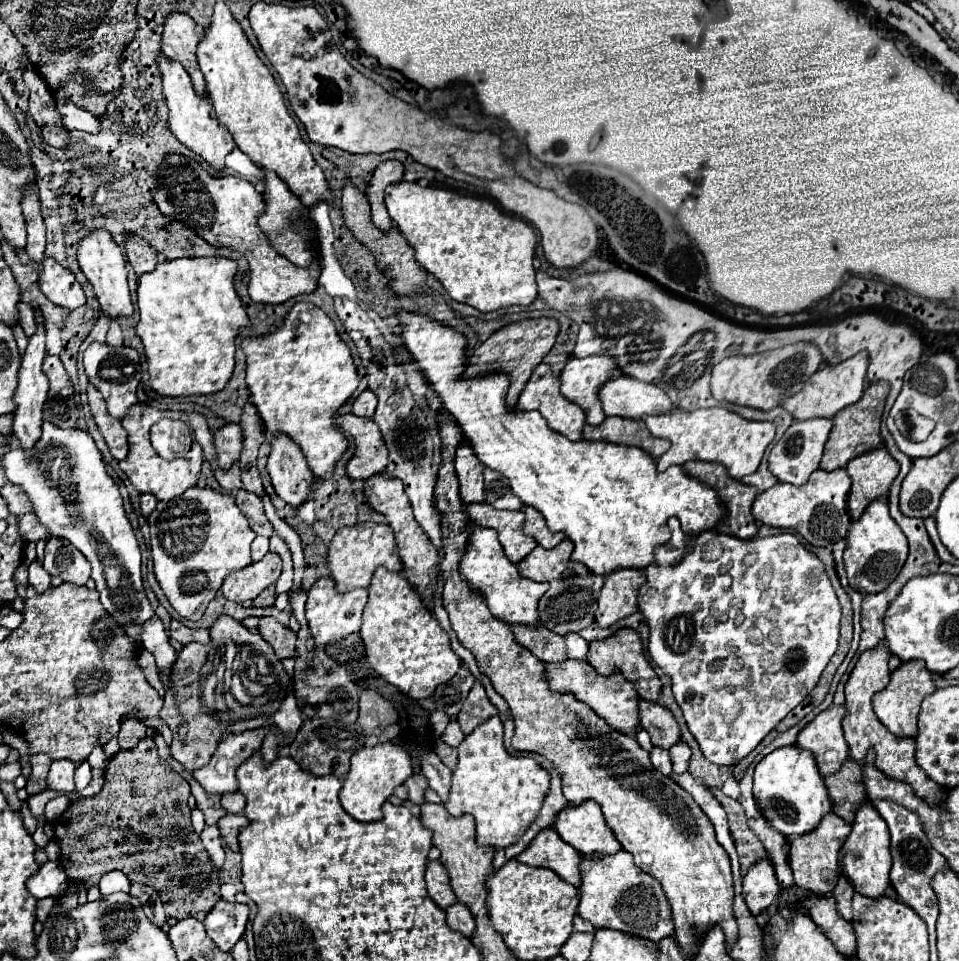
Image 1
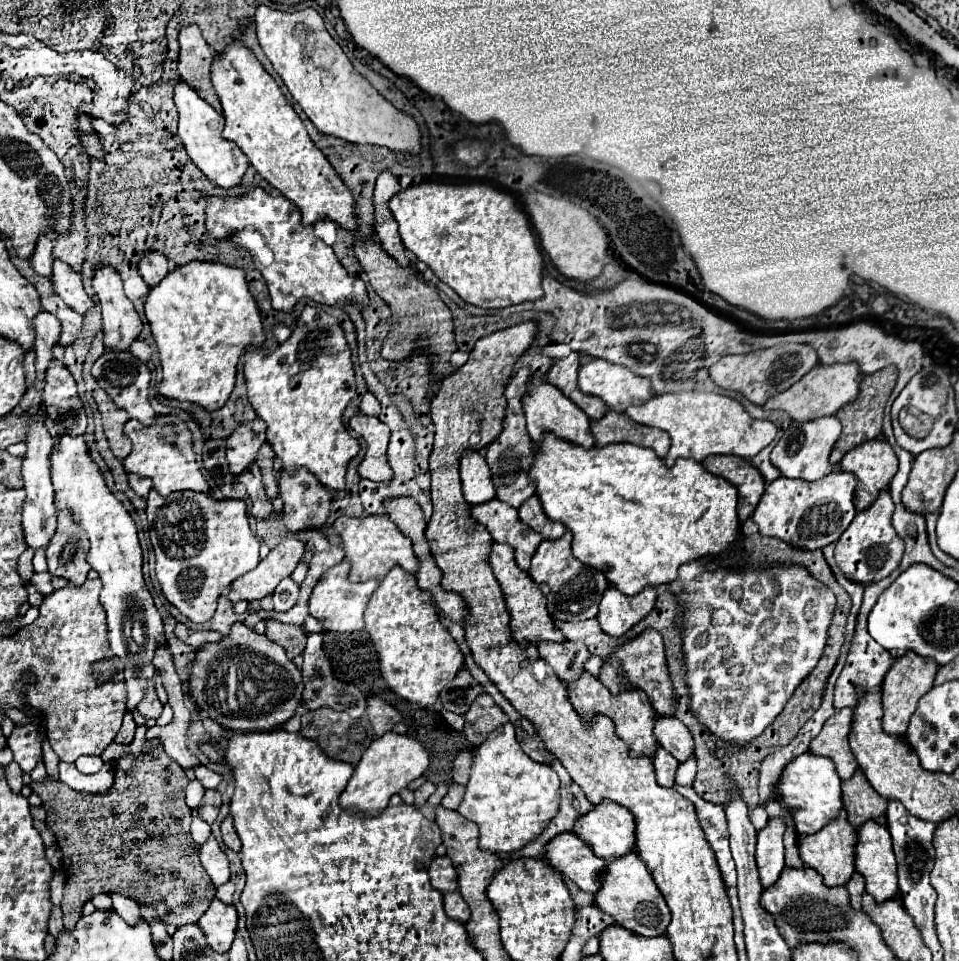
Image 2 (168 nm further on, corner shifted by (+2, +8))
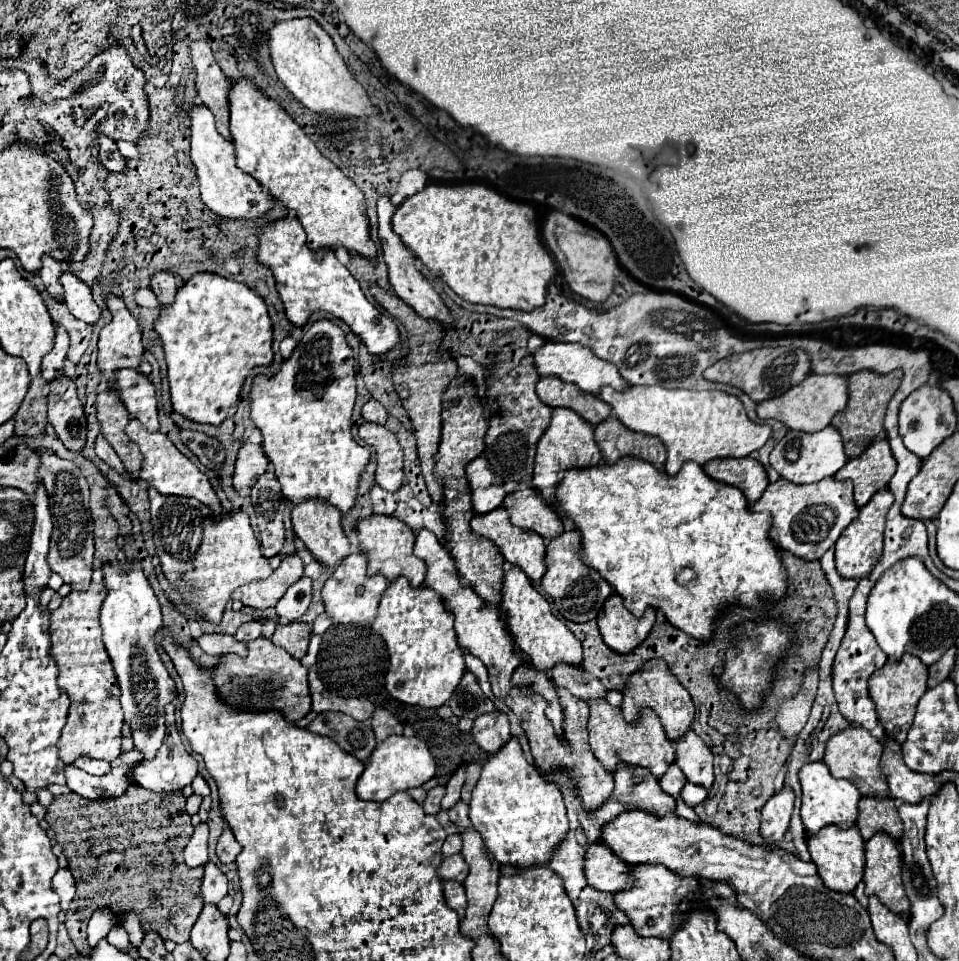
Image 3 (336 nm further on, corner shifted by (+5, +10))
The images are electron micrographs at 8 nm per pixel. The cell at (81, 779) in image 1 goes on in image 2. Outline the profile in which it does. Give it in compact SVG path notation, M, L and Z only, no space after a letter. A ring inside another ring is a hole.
M79 757L77 761L75 761L75 767L81 771L81 773L85 773L85 775L89 775L89 773L95 773L95 771L99 771L101 767L103 767L103 759L101 757Z

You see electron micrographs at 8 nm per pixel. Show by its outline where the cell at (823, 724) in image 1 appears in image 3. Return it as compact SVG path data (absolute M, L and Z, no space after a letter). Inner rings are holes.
M854 725L850 729L830 737L830 741L826 743L824 763L828 765L830 773L836 779L848 779L850 783L856 785L856 789L862 795L884 799L884 797L890 797L890 793L888 793L888 785L884 781L884 775L880 773L880 753L882 753L882 743L876 737L872 737L868 729Z

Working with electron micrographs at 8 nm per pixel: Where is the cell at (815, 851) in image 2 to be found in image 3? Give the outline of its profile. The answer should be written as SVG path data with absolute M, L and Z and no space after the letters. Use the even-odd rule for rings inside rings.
M828 825L808 839L808 849L828 889L834 889L838 893L852 893L856 885L862 881L866 859L864 859L864 841L856 827L842 829L838 825Z

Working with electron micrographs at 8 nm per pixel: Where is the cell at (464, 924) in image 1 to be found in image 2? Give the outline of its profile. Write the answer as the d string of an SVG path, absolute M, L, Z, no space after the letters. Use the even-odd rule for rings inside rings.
M459 891L445 893L445 895L443 895L443 903L445 903L447 917L457 919L457 921L461 921L461 923L467 923L467 919L469 919L469 907L467 907L467 903L463 901L463 897L461 897Z

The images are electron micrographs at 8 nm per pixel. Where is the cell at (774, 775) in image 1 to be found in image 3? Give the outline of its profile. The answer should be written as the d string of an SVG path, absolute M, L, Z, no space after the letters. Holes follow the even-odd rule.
M810 763L804 765L800 771L800 785L802 785L802 823L808 833L818 833L826 825L840 825L852 827L858 819L858 789L846 779L834 779L824 763Z

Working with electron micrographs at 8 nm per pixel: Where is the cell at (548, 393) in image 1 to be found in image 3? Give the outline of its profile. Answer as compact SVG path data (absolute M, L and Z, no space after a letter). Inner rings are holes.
M554 409L552 411L552 423L546 429L546 433L542 435L540 443L538 443L532 489L536 493L540 493L544 503L550 505L558 513L558 517L566 517L558 509L558 501L556 501L556 485L560 485L560 481L562 481L562 475L558 475L558 473L574 469L574 467L576 469L578 467L594 467L594 465L600 465L600 461L602 461L602 455L600 455L600 449L598 449L598 445L594 441L594 427L590 427L572 409Z

